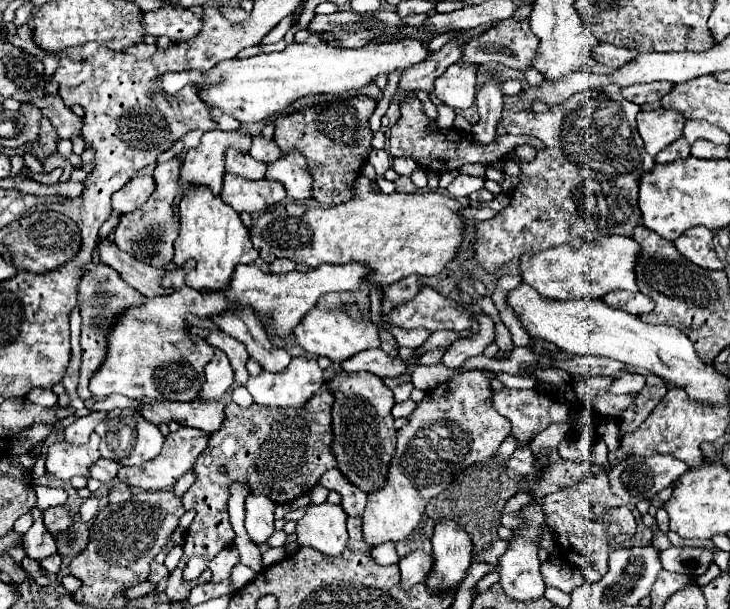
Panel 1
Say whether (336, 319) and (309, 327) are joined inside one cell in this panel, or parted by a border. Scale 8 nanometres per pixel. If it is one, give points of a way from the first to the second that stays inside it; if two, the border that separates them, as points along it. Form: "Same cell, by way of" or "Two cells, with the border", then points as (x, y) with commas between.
Same cell, by way of (322, 323)

